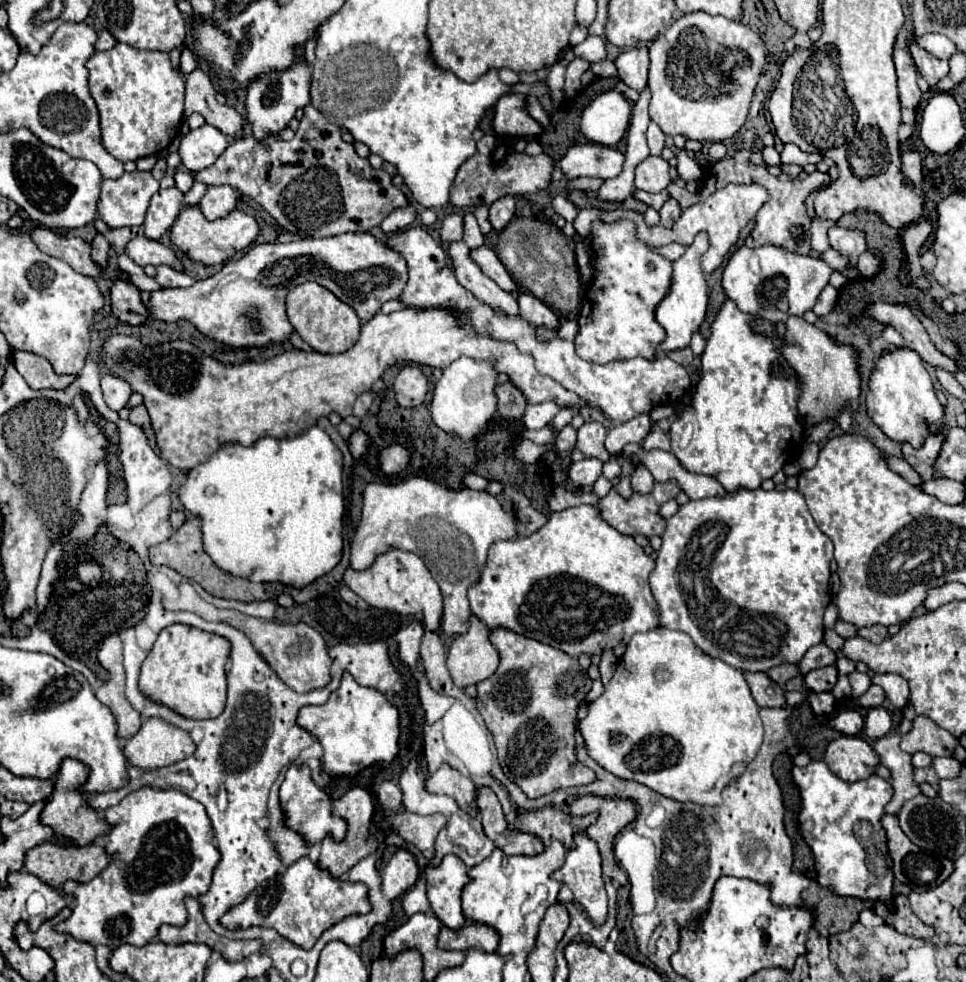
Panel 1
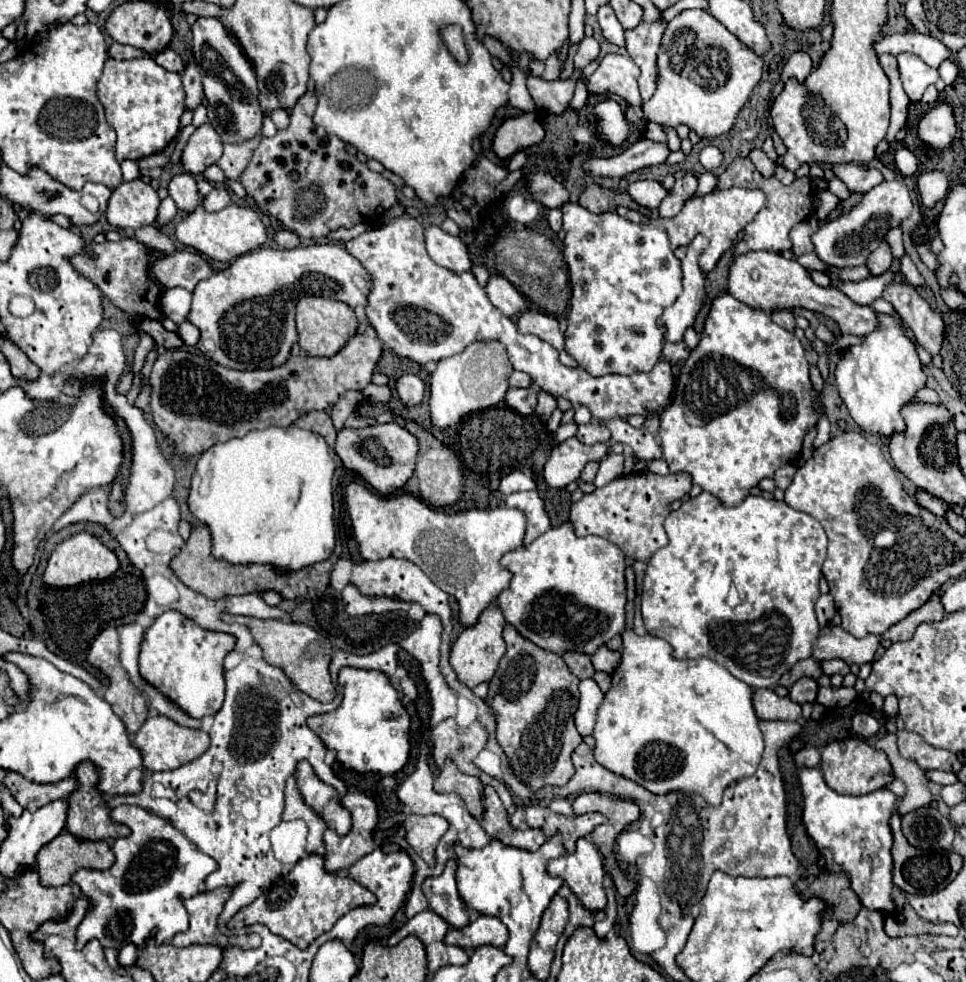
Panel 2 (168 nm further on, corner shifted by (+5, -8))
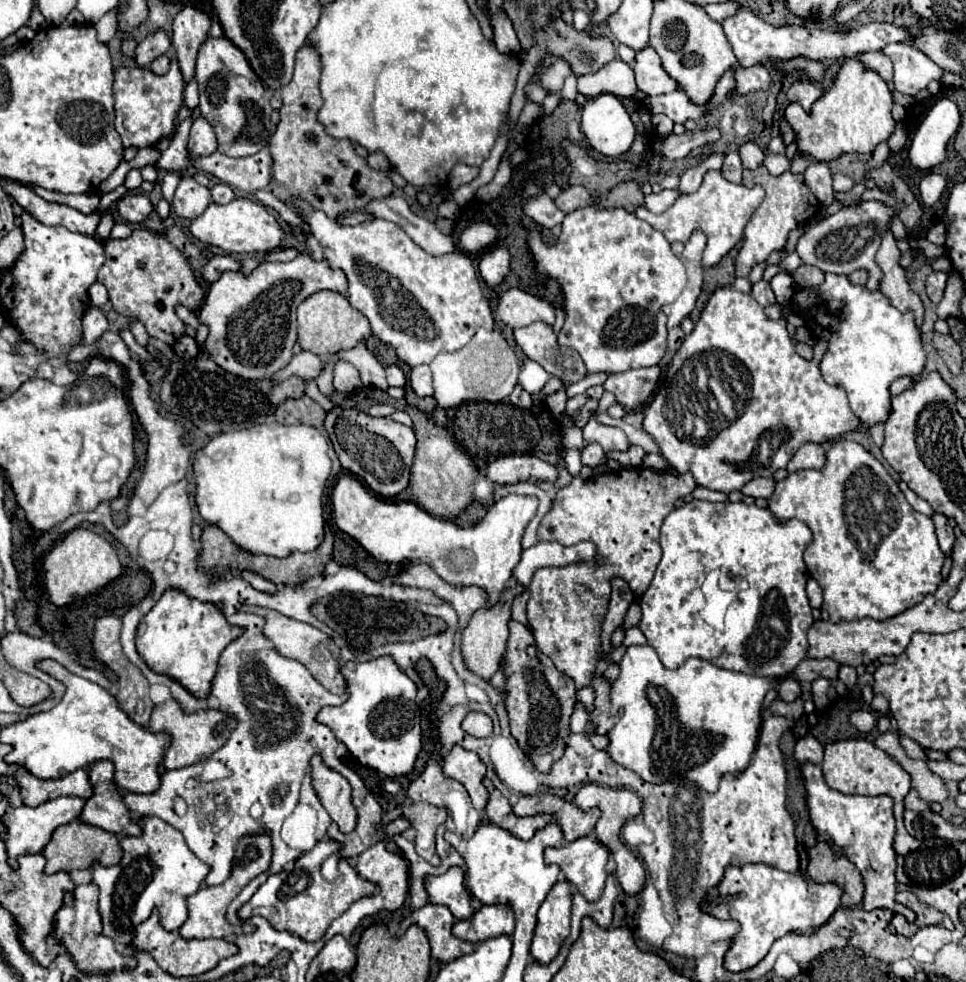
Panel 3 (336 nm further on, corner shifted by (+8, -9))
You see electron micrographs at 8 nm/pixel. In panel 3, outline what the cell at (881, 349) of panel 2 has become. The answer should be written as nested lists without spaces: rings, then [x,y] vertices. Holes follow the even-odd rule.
[[[826,273],[826,281],[816,289],[822,293],[822,301],[844,301],[842,311],[836,315],[826,313],[818,317],[818,311],[826,311],[824,303],[818,303],[814,309],[802,313],[810,331],[828,341],[828,351],[820,363],[824,381],[846,391],[850,407],[864,427],[886,423],[892,411],[890,385],[898,377],[920,377],[924,369],[926,355],[922,349],[920,331],[914,325],[914,315],[892,307],[880,291],[872,293],[866,287],[850,285],[846,275]]]

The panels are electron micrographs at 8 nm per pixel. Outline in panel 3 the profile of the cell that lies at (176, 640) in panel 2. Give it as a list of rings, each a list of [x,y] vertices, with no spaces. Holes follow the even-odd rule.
[[[170,589],[142,619],[142,635],[138,629],[136,649],[154,673],[168,675],[188,689],[194,697],[208,697],[218,671],[218,659],[226,645],[242,635],[240,627],[228,625],[216,605],[194,601],[178,589]]]

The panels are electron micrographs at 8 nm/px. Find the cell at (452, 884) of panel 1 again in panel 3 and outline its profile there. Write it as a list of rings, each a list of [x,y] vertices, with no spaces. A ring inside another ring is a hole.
[[[450,867],[438,877],[426,877],[426,891],[430,903],[446,905],[458,921],[468,919],[474,913],[470,907],[470,893],[464,885],[464,871],[460,867]]]

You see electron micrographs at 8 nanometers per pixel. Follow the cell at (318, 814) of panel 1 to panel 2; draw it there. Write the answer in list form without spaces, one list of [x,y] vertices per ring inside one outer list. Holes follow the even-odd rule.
[[[307,760],[297,764],[297,786],[305,802],[311,804],[311,808],[321,814],[329,828],[333,828],[339,836],[345,836],[349,832],[351,828],[349,810],[341,806],[337,790],[317,778],[315,770]]]

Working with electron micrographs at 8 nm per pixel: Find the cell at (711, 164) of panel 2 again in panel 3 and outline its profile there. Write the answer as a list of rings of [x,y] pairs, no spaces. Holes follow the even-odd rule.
[[[708,171],[704,175],[700,189],[690,195],[680,195],[668,211],[654,215],[648,209],[640,207],[636,211],[636,215],[640,219],[648,221],[654,229],[662,231],[670,243],[674,243],[674,241],[686,243],[690,239],[692,231],[696,231],[696,229],[704,231],[708,237],[708,245],[704,249],[702,265],[712,267],[712,265],[718,265],[720,259],[738,243],[738,239],[742,237],[742,231],[744,231],[744,225],[748,223],[754,209],[762,203],[762,199],[764,199],[764,189],[760,185],[748,189],[744,185],[736,185],[736,183],[726,181],[720,171]]]

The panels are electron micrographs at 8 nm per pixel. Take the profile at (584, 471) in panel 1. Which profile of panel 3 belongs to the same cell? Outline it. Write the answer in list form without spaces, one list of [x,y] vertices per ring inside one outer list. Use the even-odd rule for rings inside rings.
[[[588,443],[586,449],[582,451],[582,465],[594,469],[594,467],[600,467],[606,463],[608,463],[608,457],[606,457],[604,449],[598,443]]]

